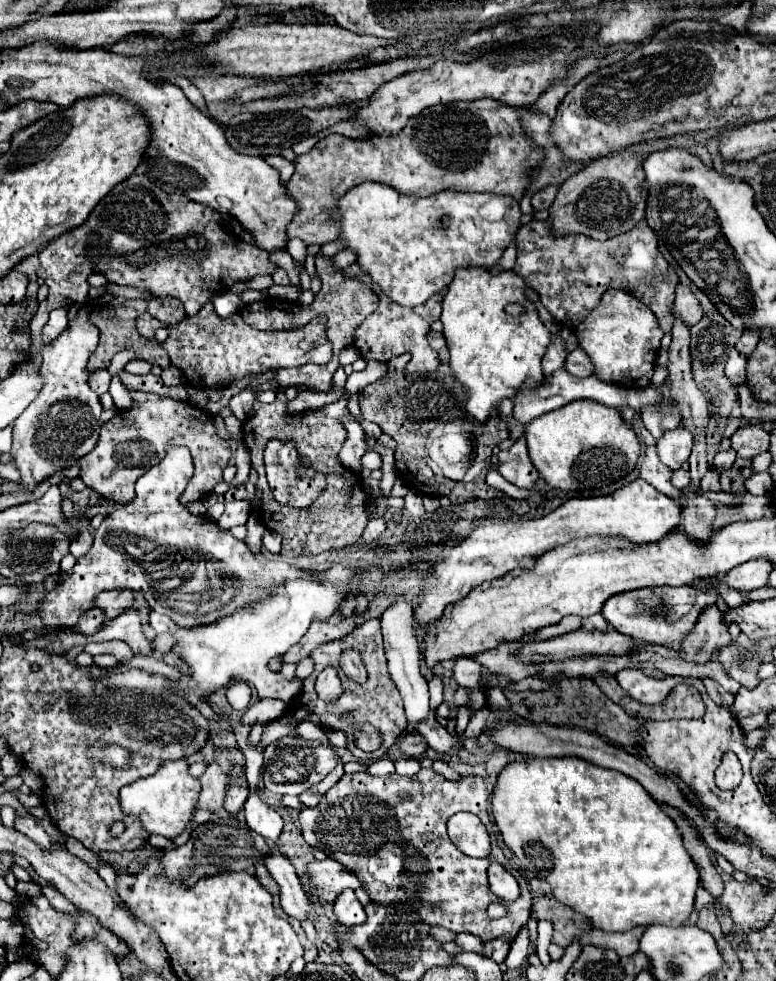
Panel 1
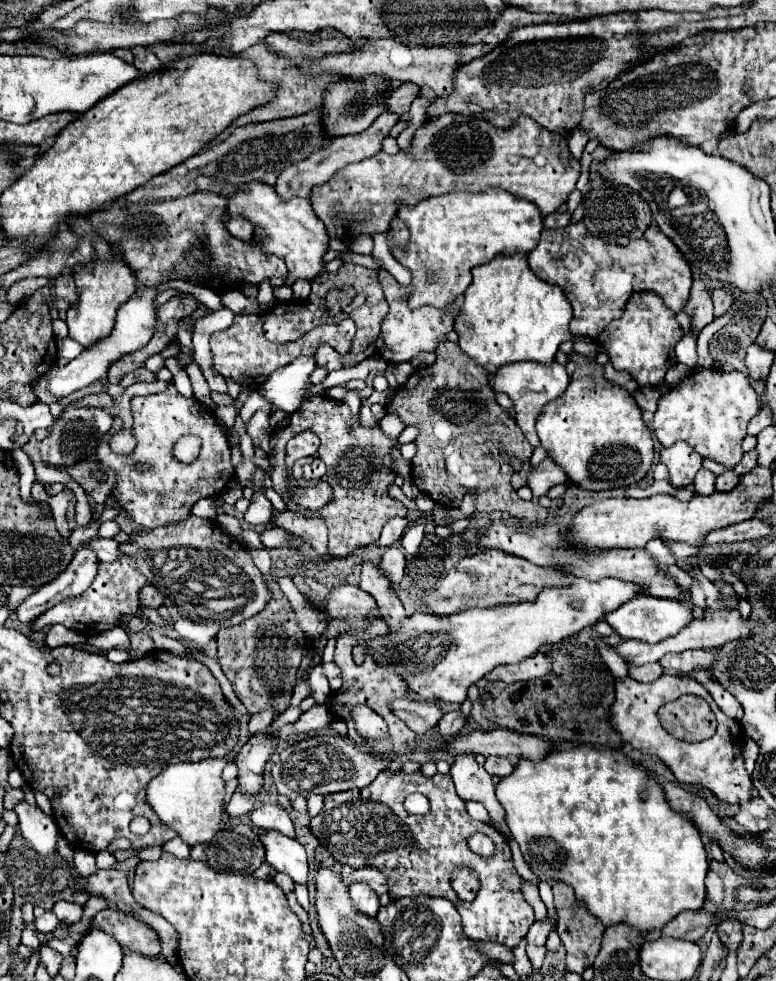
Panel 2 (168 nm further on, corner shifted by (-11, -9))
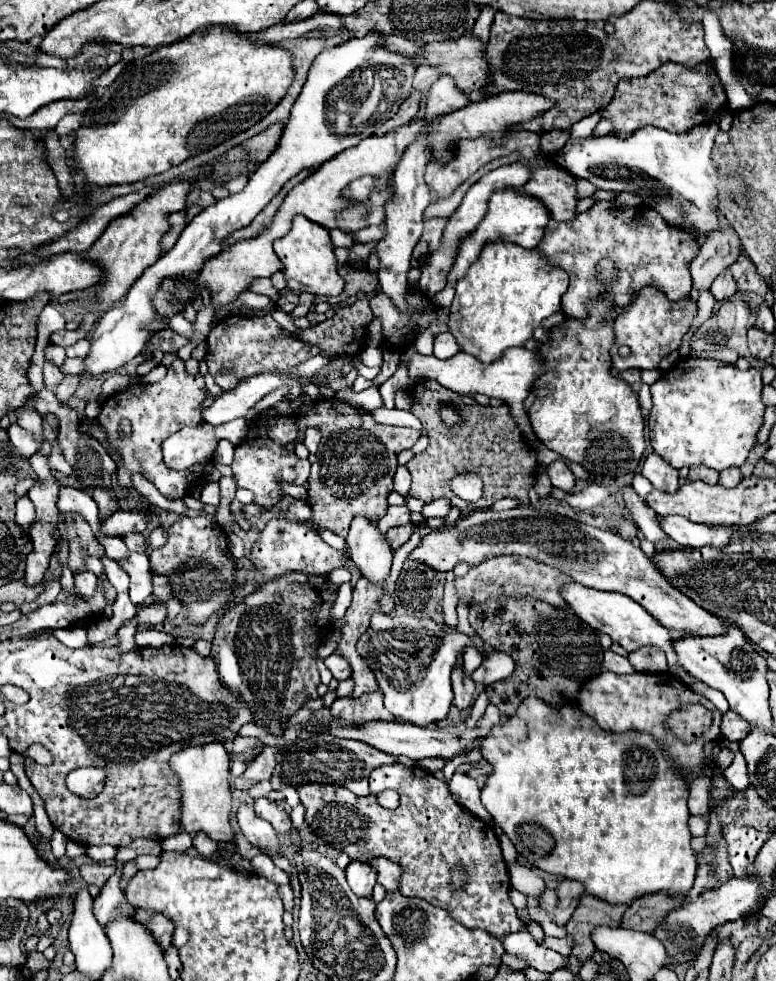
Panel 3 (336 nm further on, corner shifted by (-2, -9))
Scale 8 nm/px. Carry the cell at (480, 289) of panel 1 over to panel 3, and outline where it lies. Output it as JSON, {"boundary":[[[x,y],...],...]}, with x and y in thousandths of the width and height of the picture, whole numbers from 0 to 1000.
{"boundary":[[[630,247],[602,279],[586,290],[586,306],[579,322],[581,340],[589,345],[594,357],[615,367],[640,367],[648,357],[674,353],[687,345],[687,336],[697,332],[697,326],[723,314],[731,287],[733,279],[707,269],[692,253],[677,255],[659,247]]]}

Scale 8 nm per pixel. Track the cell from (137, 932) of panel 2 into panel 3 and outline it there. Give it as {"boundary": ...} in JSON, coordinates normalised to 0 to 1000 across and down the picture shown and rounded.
{"boundary":[[[177,928],[174,930],[174,938],[179,938],[182,942],[187,942],[189,946],[195,946],[195,950],[197,950],[200,958],[205,958],[207,966],[215,968],[220,964],[226,942],[215,934],[205,932],[200,928]]]}

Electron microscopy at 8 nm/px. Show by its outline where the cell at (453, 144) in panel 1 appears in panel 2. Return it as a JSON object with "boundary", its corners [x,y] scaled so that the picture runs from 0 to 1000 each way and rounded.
{"boundary":[[[575,114],[564,120],[552,122],[546,128],[536,133],[528,153],[513,153],[513,157],[508,159],[497,155],[487,155],[466,165],[446,167],[420,188],[402,192],[399,206],[405,208],[407,220],[418,226],[423,241],[436,243],[441,247],[451,247],[461,241],[485,241],[497,236],[513,208],[539,208],[552,200],[564,200],[582,194],[619,196],[626,192],[647,192],[662,198],[665,202],[675,202],[686,206],[698,216],[698,220],[704,220],[711,218],[724,206],[732,204],[732,198],[742,192],[745,177],[747,177],[747,167],[735,157],[729,141],[724,143],[724,139],[719,139],[716,135],[706,135],[704,130],[696,130],[691,122],[675,116],[665,120],[662,128],[639,130],[624,120]]]}

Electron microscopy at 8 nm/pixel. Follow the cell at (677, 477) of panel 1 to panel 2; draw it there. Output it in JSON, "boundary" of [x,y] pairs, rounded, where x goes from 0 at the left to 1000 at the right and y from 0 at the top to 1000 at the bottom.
{"boundary":[[[902,477],[897,487],[894,487],[894,493],[892,493],[894,502],[897,504],[907,504],[907,506],[918,504],[920,502],[920,489],[923,489],[923,485],[918,481],[912,481],[910,477]]]}

